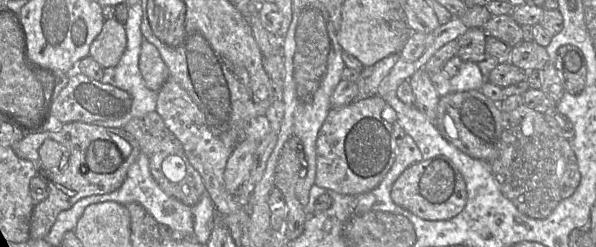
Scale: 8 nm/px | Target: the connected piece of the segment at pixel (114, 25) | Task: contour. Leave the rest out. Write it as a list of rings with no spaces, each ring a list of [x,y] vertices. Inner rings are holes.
[[[114,17],[105,20],[99,35],[89,48],[91,56],[101,67],[116,66],[125,52],[127,35],[125,26]]]

